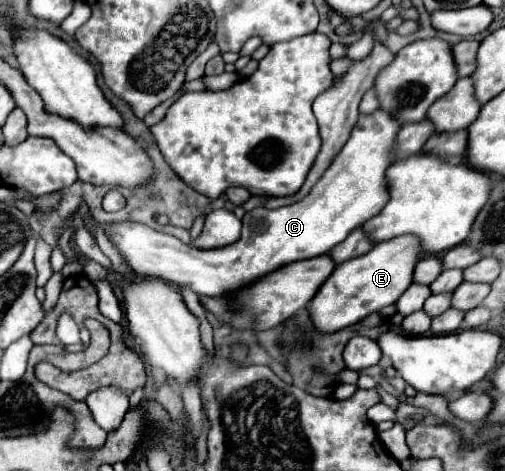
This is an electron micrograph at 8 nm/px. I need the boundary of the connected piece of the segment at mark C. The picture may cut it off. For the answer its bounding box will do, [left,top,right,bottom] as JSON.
[105,109,401,297]

